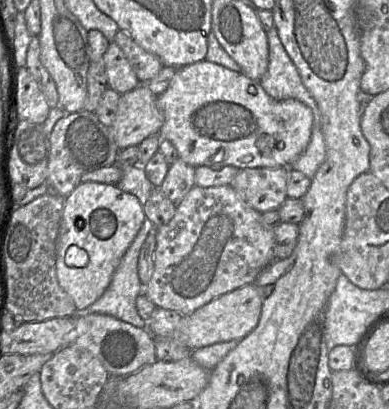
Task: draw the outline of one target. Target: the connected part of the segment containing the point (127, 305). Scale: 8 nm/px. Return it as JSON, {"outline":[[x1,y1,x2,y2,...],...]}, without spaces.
{"outline":[[146,218,138,234,122,257,106,291,92,305,88,306,84,309,84,311,79,311,78,313,109,315,139,328,147,329,147,321,139,315,136,308,136,298,143,292,143,284,138,276,138,259,141,247,146,237,153,230,155,230,154,224]]}

